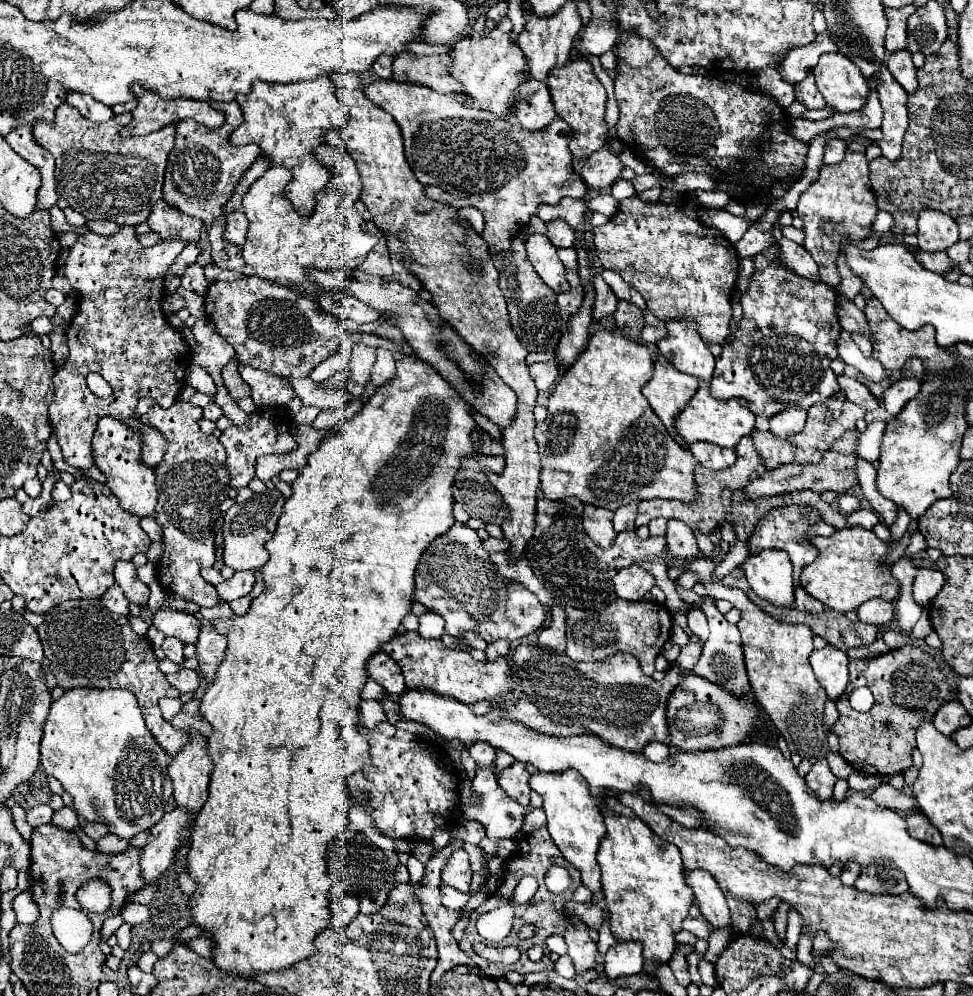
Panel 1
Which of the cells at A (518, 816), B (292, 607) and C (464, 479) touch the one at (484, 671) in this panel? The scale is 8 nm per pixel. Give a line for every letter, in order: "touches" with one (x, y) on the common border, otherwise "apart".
A: apart
B: touches (387, 640)
C: apart

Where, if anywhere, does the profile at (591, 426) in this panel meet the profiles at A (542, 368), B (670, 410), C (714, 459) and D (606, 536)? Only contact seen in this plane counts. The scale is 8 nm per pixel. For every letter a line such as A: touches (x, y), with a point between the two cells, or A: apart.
A: touches (557, 380)
B: touches (653, 409)
C: touches (692, 454)
D: touches (600, 507)

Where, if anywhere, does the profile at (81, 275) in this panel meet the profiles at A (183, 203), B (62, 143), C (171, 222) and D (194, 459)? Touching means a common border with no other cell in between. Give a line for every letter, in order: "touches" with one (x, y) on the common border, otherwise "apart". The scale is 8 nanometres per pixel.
A: apart
B: touches (128, 224)
C: touches (174, 239)
D: touches (151, 426)

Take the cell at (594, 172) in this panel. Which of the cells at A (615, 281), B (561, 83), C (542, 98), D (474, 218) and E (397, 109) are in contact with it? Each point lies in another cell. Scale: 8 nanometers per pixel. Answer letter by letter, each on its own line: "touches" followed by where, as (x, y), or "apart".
A: apart
B: touches (592, 153)
C: apart
D: apart
E: touches (582, 179)

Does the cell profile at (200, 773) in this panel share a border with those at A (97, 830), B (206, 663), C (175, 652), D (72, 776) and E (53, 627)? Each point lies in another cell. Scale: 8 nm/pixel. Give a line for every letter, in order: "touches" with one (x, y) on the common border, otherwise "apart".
A: apart
B: apart
C: apart
D: touches (169, 777)
E: touches (183, 746)

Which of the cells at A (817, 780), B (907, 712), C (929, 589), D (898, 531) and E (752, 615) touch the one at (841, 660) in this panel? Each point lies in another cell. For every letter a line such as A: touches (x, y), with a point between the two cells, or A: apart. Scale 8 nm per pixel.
A: apart
B: touches (848, 680)
C: apart
D: apart
E: touches (814, 675)

